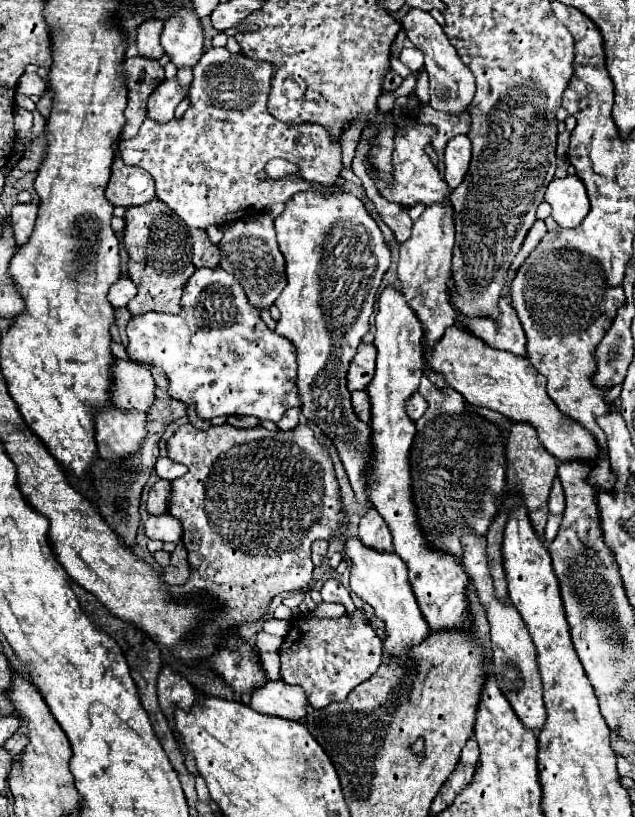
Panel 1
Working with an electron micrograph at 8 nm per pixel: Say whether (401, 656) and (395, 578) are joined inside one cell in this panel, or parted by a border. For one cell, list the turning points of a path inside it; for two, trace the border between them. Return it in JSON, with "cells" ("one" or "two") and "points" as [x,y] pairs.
{"cells":"one","points":[[397,616]]}

